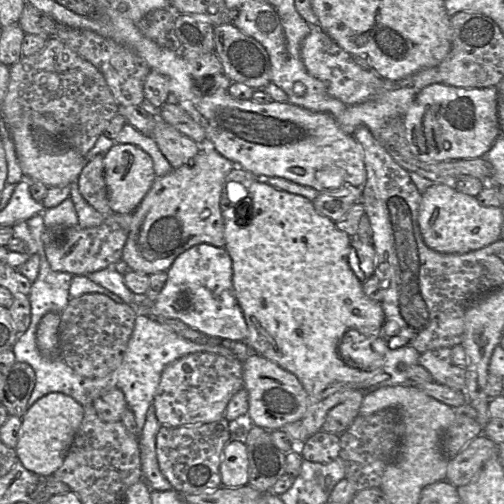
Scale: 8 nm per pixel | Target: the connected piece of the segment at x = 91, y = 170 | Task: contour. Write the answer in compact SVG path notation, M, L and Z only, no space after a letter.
M98 154L86 162L78 178L78 189L86 202L104 216L112 212L104 177L104 155Z

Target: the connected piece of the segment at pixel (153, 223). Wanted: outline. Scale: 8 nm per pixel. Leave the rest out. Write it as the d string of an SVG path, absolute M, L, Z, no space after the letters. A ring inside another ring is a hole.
M215 148L201 150L195 158L162 177L156 177L151 189L132 212L129 235L122 252L128 269L151 275L167 272L184 251L208 243L225 246L220 198L228 173L236 166Z

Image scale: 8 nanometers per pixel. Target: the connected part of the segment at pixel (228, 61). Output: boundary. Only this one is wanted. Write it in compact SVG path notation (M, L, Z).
M221 24L214 28L215 52L223 65L223 71L233 82L242 82L253 89L264 88L271 81L270 58L265 47L255 38L246 35L233 24Z

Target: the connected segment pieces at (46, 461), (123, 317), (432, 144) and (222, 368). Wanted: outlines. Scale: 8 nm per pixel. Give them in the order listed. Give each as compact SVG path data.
M49 393L22 417L21 436L15 448L17 459L30 472L49 477L63 464L84 416L83 406L62 393Z
M100 293L71 298L61 313L60 356L68 367L86 378L102 378L122 363L132 335L138 307L119 304Z
M431 84L416 95L404 115L411 152L421 161L472 159L485 155L502 134L496 86L464 88Z
M193 353L167 366L162 372L153 407L161 426L198 426L225 417L232 396L244 386L243 362L213 353Z

